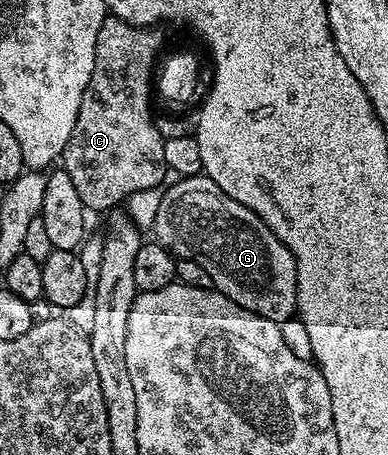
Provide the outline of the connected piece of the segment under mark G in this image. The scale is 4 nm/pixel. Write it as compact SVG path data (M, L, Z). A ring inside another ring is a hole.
M205 174L183 176L173 182L175 184L170 189L162 192L152 229L153 239L163 244L171 256L199 263L204 272L211 275L213 287L241 308L275 322L293 317L298 306L296 262L288 246L284 246L284 242L280 242L280 238L276 238L276 234L272 234L272 230L268 230L268 226L264 226L264 222L252 214L248 206L240 206L240 202L228 198L228 194L224 194L224 190L220 190L220 186L216 186L216 182Z

